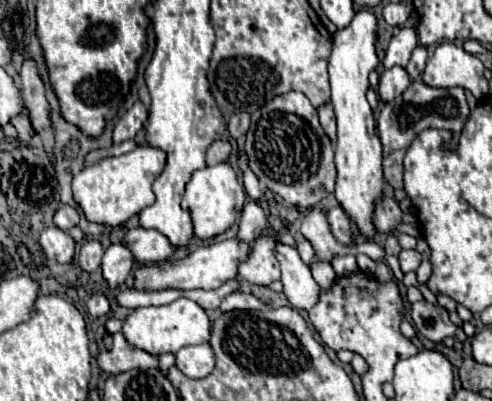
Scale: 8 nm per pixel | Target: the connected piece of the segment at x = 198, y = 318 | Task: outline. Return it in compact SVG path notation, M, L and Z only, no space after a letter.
M179 298L167 306L147 306L147 308L137 308L123 324L123 334L129 340L129 344L153 352L153 354L163 354L163 352L177 352L183 346L207 342L211 334L211 320L205 314L205 310L189 300L189 298Z

